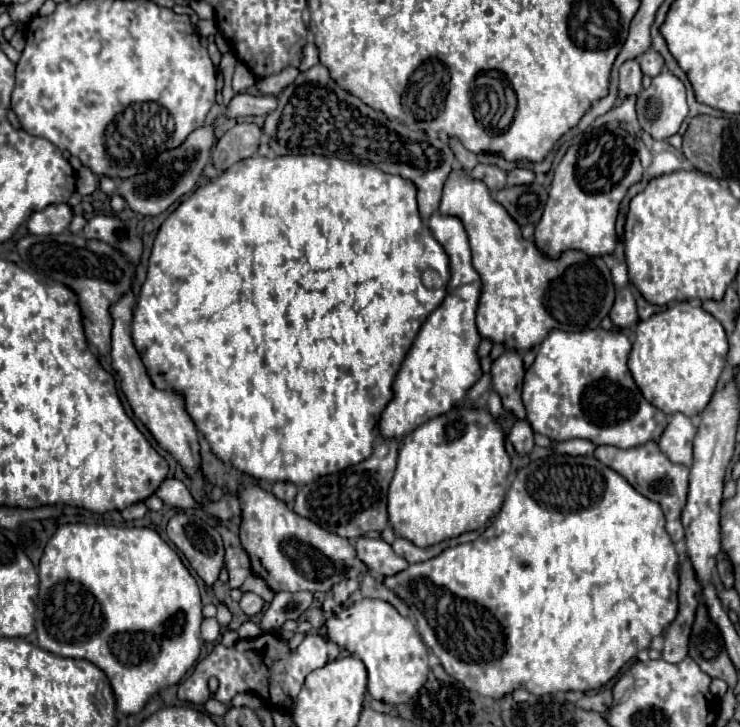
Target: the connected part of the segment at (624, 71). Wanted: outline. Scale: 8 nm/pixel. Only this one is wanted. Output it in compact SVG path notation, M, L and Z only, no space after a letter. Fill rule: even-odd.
M629 60L619 70L619 92L625 96L637 96L641 92L641 68L637 60Z

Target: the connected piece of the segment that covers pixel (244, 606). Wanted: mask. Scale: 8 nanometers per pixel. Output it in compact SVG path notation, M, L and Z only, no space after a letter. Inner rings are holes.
M249 592L249 594L243 594L243 598L241 598L239 606L241 606L241 610L251 618L251 616L255 616L255 614L259 614L259 612L263 610L265 602L263 602L263 598L261 598L261 596L257 596L257 594Z

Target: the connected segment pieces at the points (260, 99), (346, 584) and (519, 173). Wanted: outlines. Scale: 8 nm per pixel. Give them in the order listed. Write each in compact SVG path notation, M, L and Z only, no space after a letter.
M235 94L235 98L229 102L225 116L237 118L237 116L265 116L277 108L275 96L249 96L249 94Z
M343 580L343 582L339 582L339 584L335 584L335 586L331 588L333 600L339 602L339 604L345 602L357 588L359 588L359 582L357 582L357 580Z
M515 168L507 174L507 186L521 186L521 184L531 184L535 180L535 174L525 168Z

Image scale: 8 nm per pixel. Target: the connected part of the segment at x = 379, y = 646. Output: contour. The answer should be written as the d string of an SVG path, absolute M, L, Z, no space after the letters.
M371 598L359 600L341 614L331 616L325 626L327 638L333 644L337 644L341 650L351 652L365 664L369 674L367 688L375 700L387 704L405 704L427 682L427 646L421 642L415 622L401 616L389 602Z

